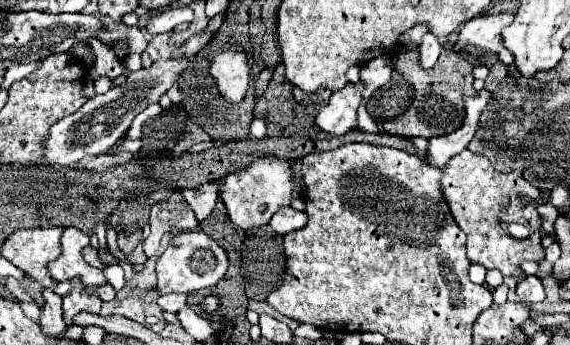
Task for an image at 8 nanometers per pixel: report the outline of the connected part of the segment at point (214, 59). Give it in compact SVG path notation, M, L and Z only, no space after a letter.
M225 50L209 56L209 72L217 80L219 92L229 102L239 102L249 86L249 70L243 52Z

